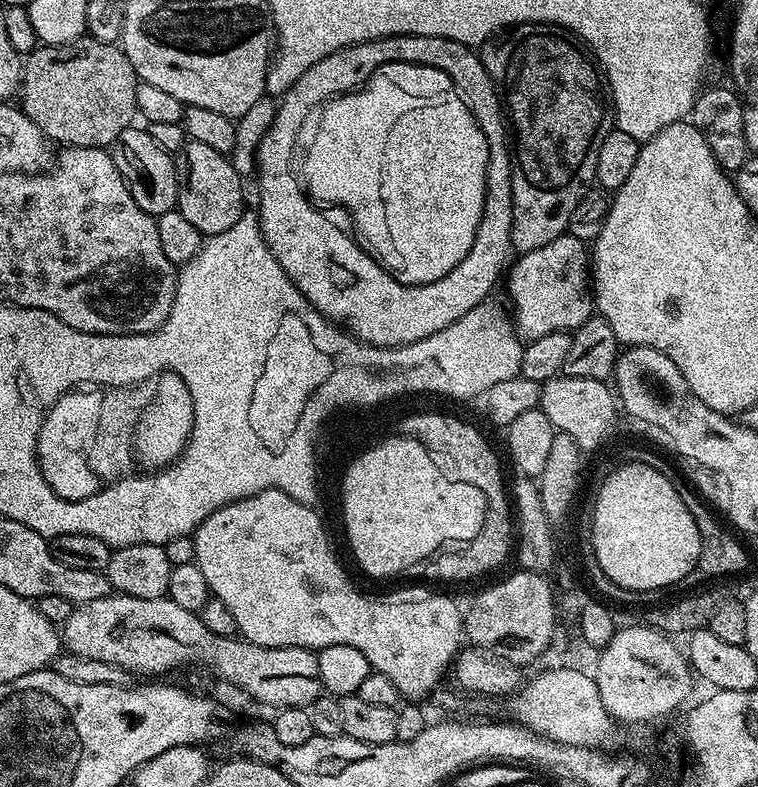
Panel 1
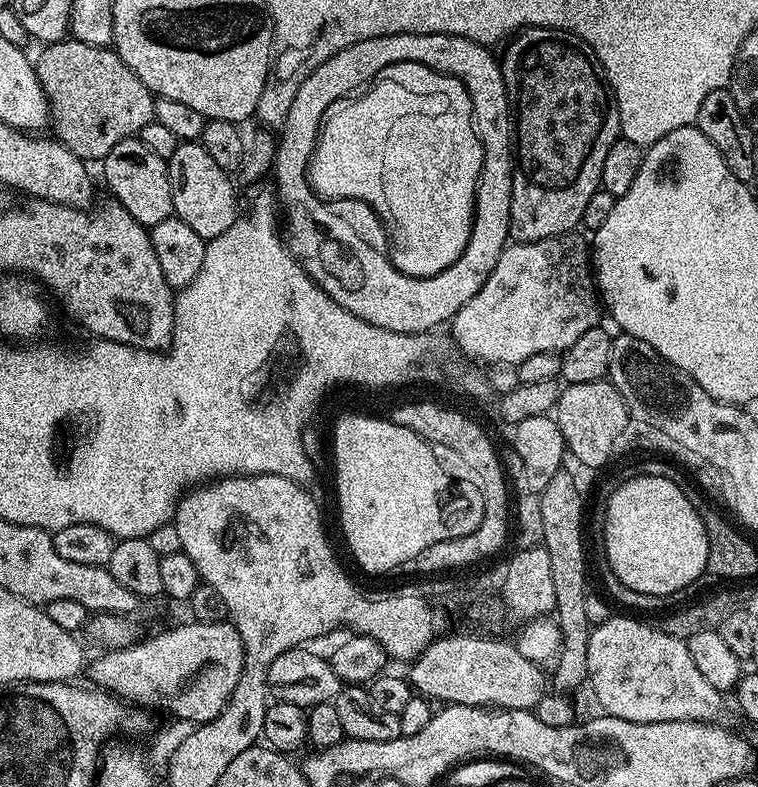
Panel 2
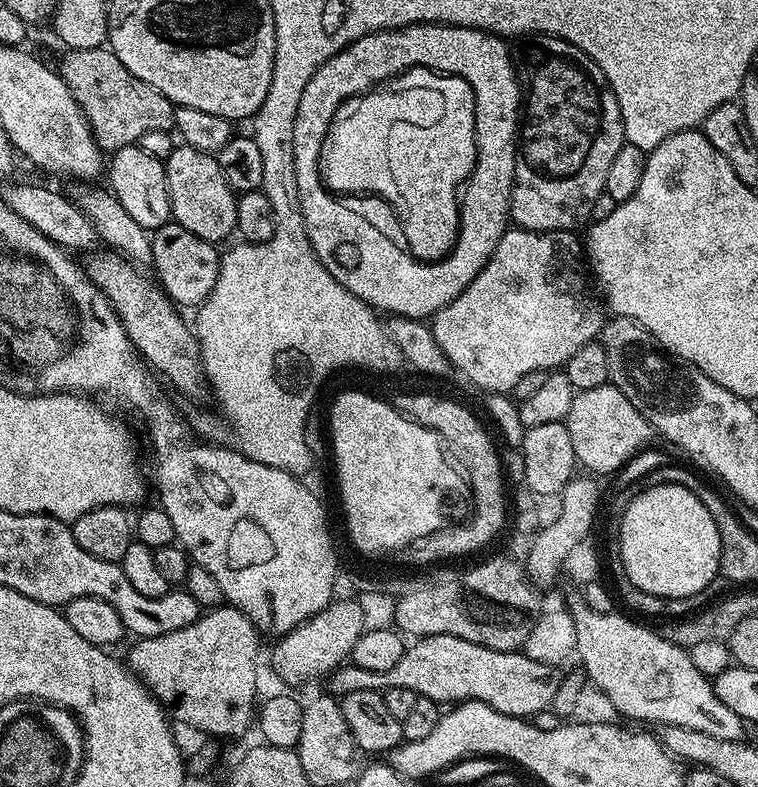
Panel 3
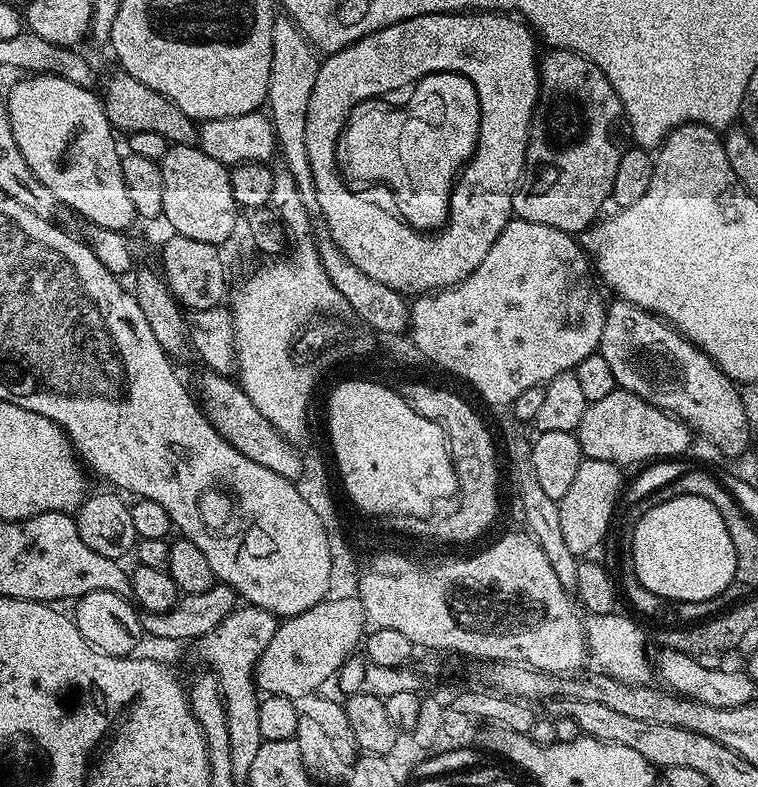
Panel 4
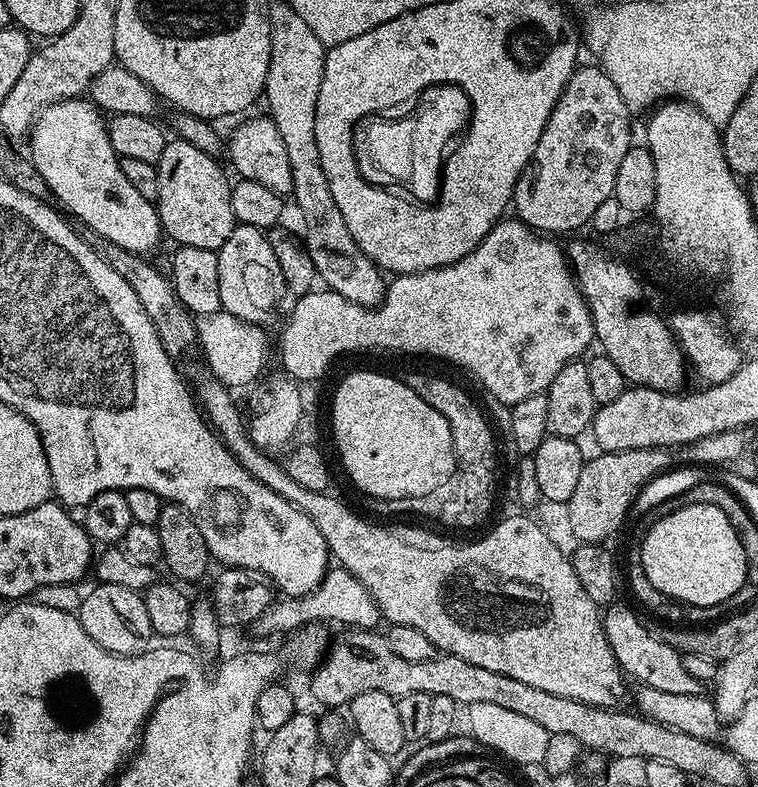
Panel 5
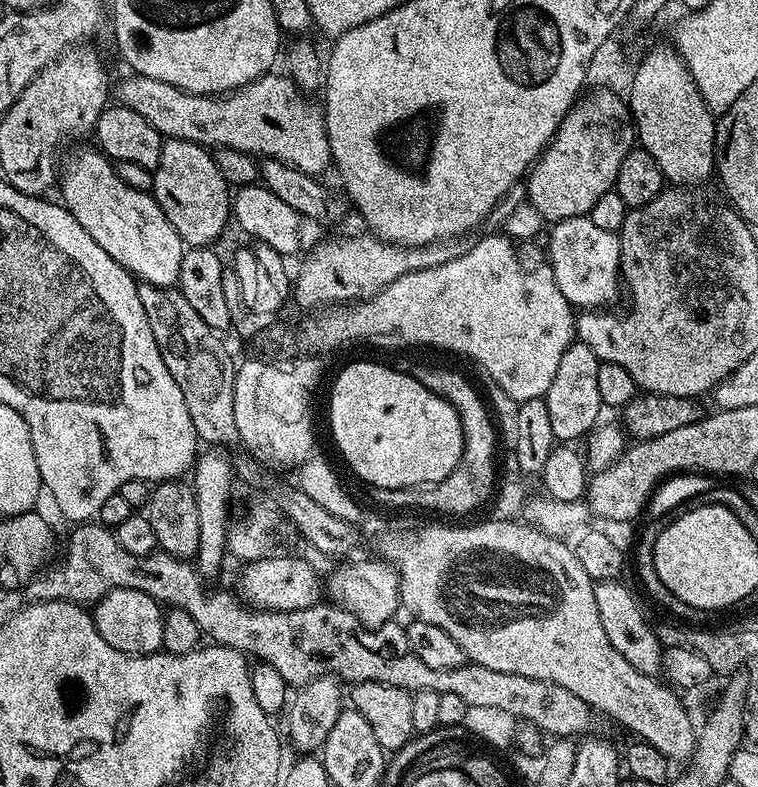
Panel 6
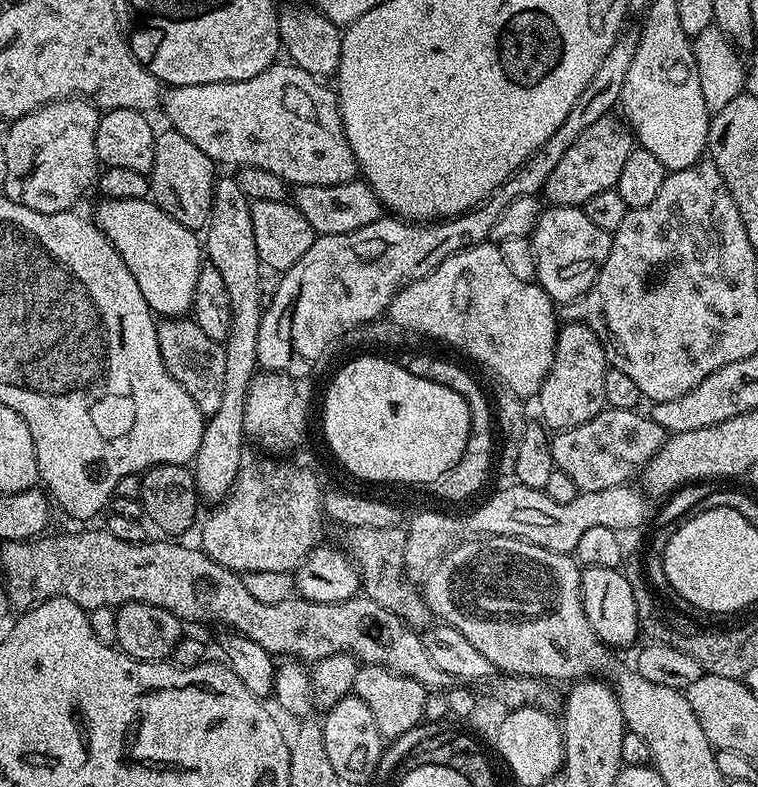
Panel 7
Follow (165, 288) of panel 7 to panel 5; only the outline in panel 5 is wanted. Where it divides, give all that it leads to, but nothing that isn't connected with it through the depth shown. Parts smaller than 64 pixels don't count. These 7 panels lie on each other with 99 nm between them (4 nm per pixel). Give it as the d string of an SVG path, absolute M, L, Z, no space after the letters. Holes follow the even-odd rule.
M90 99L51 104L32 125L31 140L32 165L44 180L45 189L60 199L59 207L65 213L73 212L83 227L102 234L102 238L110 238L122 250L150 254L159 246L162 229L155 203L142 198L126 174L122 174L120 157L110 146L105 117Z

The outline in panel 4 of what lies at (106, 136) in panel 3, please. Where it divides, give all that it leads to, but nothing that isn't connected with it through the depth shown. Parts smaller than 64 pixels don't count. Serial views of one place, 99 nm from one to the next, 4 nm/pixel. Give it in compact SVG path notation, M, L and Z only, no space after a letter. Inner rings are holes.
M116 70L108 80L108 96L103 97L104 109L108 112L108 120L113 129L120 134L131 134L146 130L149 134L162 134L172 144L196 144L198 140L197 121L191 120L170 98L158 94L158 90L150 90L138 78L128 72Z

